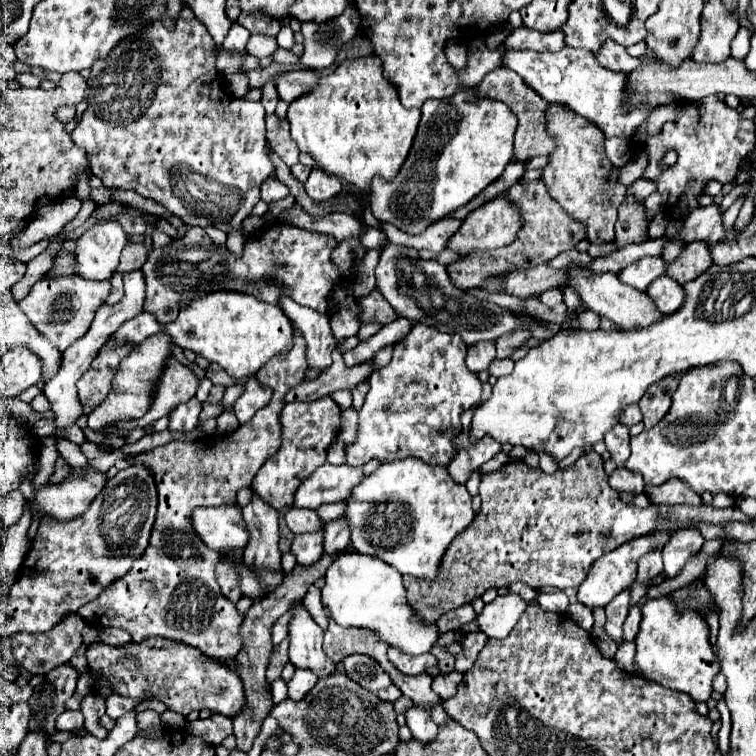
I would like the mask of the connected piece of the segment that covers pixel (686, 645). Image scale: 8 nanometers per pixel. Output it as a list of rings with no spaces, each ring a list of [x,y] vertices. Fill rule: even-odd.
[[[666,596],[658,600],[648,600],[642,606],[640,632],[634,640],[634,670],[640,678],[648,682],[656,682],[664,688],[688,694],[694,702],[706,702],[712,694],[712,680],[720,670],[708,634],[708,622],[700,614],[692,610],[680,614],[676,610],[676,604]]]

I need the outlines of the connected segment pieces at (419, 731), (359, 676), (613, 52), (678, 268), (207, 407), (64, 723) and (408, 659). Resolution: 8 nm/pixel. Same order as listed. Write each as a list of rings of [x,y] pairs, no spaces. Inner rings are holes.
[[[410,706],[406,710],[406,724],[412,730],[414,738],[418,738],[422,742],[430,742],[436,738],[438,724],[434,724],[430,710],[426,706]]]
[[[352,654],[342,660],[342,666],[344,666],[344,674],[348,678],[352,678],[354,682],[358,682],[360,686],[364,686],[370,692],[378,692],[392,684],[390,676],[370,656]]]
[[[606,40],[602,50],[596,54],[596,60],[600,66],[608,68],[608,70],[614,70],[614,72],[632,72],[640,66],[640,60],[638,58],[632,58],[624,46],[616,44],[614,40]]]
[[[692,242],[690,246],[684,246],[680,256],[674,260],[674,264],[668,266],[666,276],[676,280],[678,284],[686,284],[694,278],[698,278],[706,268],[710,266],[710,252],[706,252],[704,242]]]
[[[204,402],[204,404],[202,404],[202,412],[200,412],[200,422],[208,420],[208,418],[218,418],[222,412],[224,412],[224,406],[222,406],[222,404]]]
[[[66,710],[64,714],[58,716],[58,722],[56,722],[56,730],[66,730],[66,732],[82,726],[84,726],[84,716],[80,710]]]
[[[388,648],[388,660],[404,674],[408,676],[416,676],[426,672],[428,668],[436,666],[436,658],[434,654],[420,654],[420,656],[410,656],[410,654],[402,654],[400,650]]]

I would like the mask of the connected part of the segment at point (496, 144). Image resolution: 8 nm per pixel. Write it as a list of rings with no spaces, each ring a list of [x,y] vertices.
[[[476,88],[458,90],[448,100],[426,102],[414,144],[400,172],[390,182],[386,182],[382,176],[374,176],[374,192],[370,186],[372,214],[380,222],[390,222],[406,234],[420,234],[432,222],[450,216],[460,206],[468,204],[474,196],[478,196],[488,184],[492,184],[496,178],[502,176],[506,164],[512,160],[512,142],[516,124],[518,124],[516,114],[508,110],[506,104],[488,98],[476,100]]]

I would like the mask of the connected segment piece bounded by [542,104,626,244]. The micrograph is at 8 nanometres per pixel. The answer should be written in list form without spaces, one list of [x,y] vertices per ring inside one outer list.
[[[562,104],[550,106],[550,134],[554,134],[558,146],[550,154],[550,164],[542,168],[542,182],[548,194],[570,214],[570,218],[586,226],[586,238],[592,244],[612,242],[618,206],[626,194],[626,186],[618,182],[612,162],[604,152],[604,134],[598,126],[586,118],[578,118]]]

